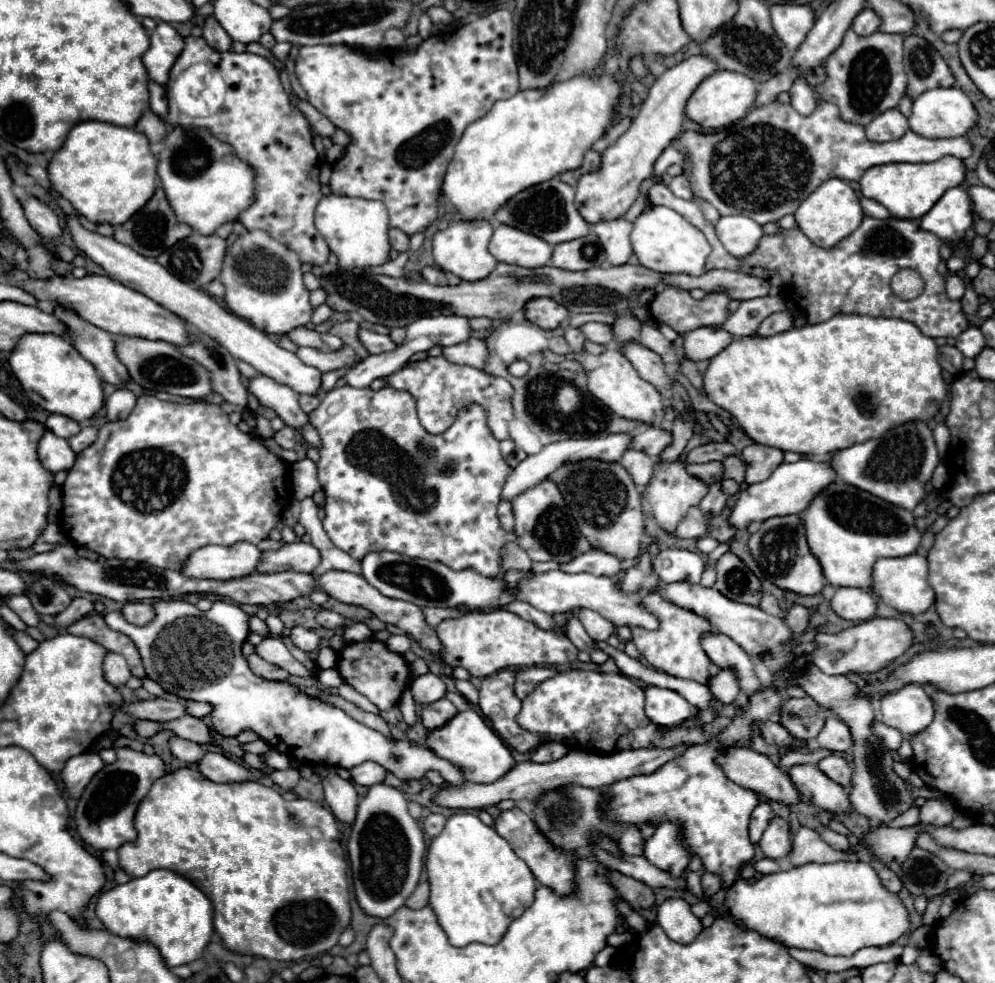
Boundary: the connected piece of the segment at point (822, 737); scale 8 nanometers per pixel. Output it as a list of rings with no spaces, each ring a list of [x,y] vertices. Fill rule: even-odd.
[[[828,717],[820,735],[814,739],[814,743],[818,747],[830,749],[830,751],[838,751],[844,753],[852,747],[852,737],[850,737],[850,729],[846,723],[842,723],[836,717]]]

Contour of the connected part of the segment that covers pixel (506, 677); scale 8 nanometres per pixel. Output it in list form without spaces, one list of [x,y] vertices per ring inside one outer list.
[[[502,669],[502,671],[494,673],[494,675],[484,677],[484,681],[482,681],[482,685],[480,685],[480,709],[482,709],[482,713],[490,719],[494,731],[496,731],[512,749],[516,749],[518,753],[528,753],[528,751],[538,749],[542,743],[546,743],[548,737],[536,735],[536,733],[532,733],[532,731],[526,731],[526,729],[522,729],[522,727],[518,725],[516,715],[520,713],[522,701],[520,701],[520,699],[516,697],[516,693],[514,693],[514,687],[512,687],[514,681],[516,681],[516,671],[512,671],[512,669]]]

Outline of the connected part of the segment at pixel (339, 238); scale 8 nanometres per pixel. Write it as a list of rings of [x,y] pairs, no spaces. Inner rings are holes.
[[[328,195],[316,207],[316,229],[338,257],[340,267],[378,267],[388,261],[388,211],[384,203],[346,195]]]

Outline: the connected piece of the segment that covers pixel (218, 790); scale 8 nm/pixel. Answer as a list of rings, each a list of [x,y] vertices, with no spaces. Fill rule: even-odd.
[[[190,765],[190,767],[182,767],[182,769],[176,769],[176,771],[170,771],[164,777],[156,779],[156,783],[148,791],[148,795],[136,807],[134,827],[138,831],[138,837],[134,841],[130,841],[130,843],[124,843],[118,849],[118,867],[124,869],[130,877],[144,877],[152,869],[170,869],[170,871],[176,871],[178,875],[186,877],[196,887],[200,887],[200,891],[204,891],[208,895],[208,899],[212,901],[212,905],[214,905],[214,929],[220,933],[222,941],[232,951],[260,955],[260,957],[266,957],[270,961],[300,961],[304,957],[314,957],[314,955],[322,955],[322,953],[330,951],[338,943],[340,933],[350,925],[352,911],[350,911],[350,891],[348,891],[348,881],[346,881],[346,867],[348,867],[348,863],[346,863],[344,851],[342,851],[340,841],[338,841],[340,833],[338,833],[336,819],[334,819],[330,809],[324,809],[318,803],[312,803],[312,801],[306,801],[306,799],[284,801],[276,789],[266,787],[260,781],[212,783],[210,779],[204,779],[204,775],[200,775],[196,765]],[[292,819],[316,821],[318,839],[314,839],[310,835],[312,823],[296,825],[296,823],[292,823]]]

